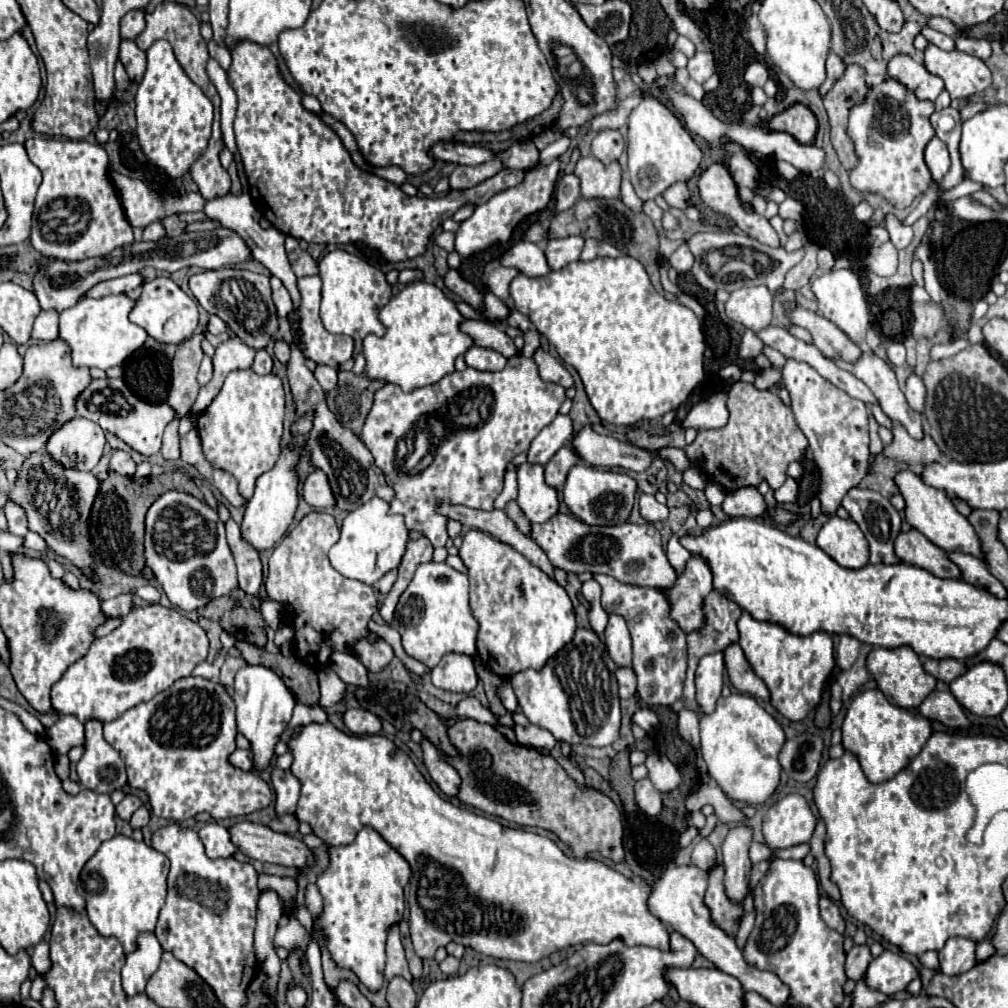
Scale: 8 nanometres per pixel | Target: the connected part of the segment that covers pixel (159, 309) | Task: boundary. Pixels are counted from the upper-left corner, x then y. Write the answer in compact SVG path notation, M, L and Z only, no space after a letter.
M155 277L143 285L143 293L137 299L135 309L131 311L131 321L143 327L149 333L149 337L153 337L159 343L179 345L195 333L199 313L197 303L187 293L183 293L175 281L171 281L169 277Z

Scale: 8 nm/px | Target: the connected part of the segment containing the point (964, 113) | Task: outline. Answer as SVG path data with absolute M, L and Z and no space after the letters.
M977 101L977 103L967 103L963 109L961 109L961 119L965 121L965 119L969 119L969 117L973 117L975 113L981 113L983 109L987 109L989 105L987 103L981 103L981 101Z

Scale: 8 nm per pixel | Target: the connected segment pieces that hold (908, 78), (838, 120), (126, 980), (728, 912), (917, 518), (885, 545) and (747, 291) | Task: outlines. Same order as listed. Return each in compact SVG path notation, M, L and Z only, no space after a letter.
M895 55L887 65L887 75L905 85L917 99L935 101L943 91L943 81L927 73L927 69L909 55Z
M849 65L845 75L829 89L825 95L825 109L831 123L831 143L847 169L853 169L859 163L855 153L855 143L847 135L847 117L849 111L867 99L869 85L865 81L865 71L859 65Z
M139 933L137 949L127 955L127 963L121 971L123 989L127 995L135 995L145 989L147 979L159 967L161 953L163 953L163 949L161 949L155 933Z
M713 867L709 871L709 887L707 887L707 893L705 893L705 901L707 901L707 907L711 909L711 917L713 917L715 925L719 925L729 935L735 935L743 907L737 905L737 903L731 903L725 897L723 867Z
M903 469L897 471L893 477L901 497L905 499L905 521L921 531L927 539L931 539L931 543L935 543L937 547L941 547L943 551L959 551L959 553L969 553L975 557L983 557L981 553L981 545L979 539L971 527L971 523L967 521L967 517L963 517L951 503L951 499L947 497L947 493L943 493L941 489L929 487L917 473L913 473L911 469Z
M853 487L841 499L841 507L861 527L865 539L869 541L869 561L871 563L897 563L899 561L893 553L893 539L901 531L901 517L897 509L889 503L889 499L881 497L877 491L865 491L865 489Z
M743 287L731 293L729 301L725 303L725 313L735 323L759 333L771 325L771 305L773 295L767 287Z

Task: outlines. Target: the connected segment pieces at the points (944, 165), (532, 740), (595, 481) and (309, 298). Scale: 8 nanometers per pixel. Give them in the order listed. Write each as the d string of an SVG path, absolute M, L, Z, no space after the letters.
M933 137L927 147L925 147L925 163L931 171L931 179L933 181L941 181L945 177L945 173L949 171L949 151L947 151L947 145L939 139L939 137Z
M515 725L513 731L515 731L519 743L533 745L535 749L537 749L537 747L545 747L545 749L549 749L549 751L555 747L555 737L553 737L549 731L541 729L541 727L535 727L535 725L529 725L529 727Z
M583 463L575 465L565 481L563 499L577 515L577 519L589 525L621 525L629 519L631 509L635 505L637 483L627 473L613 473L613 471L595 471Z
M317 275L313 277L301 277L297 281L299 291L301 291L301 307L297 311L297 317L301 319L299 327L303 333L303 353L313 359L315 363L321 365L329 365L329 367L339 367L341 363L345 363L347 359L353 357L353 339L345 337L345 335L333 335L323 327L321 315L319 315L319 307L321 307L321 279Z

